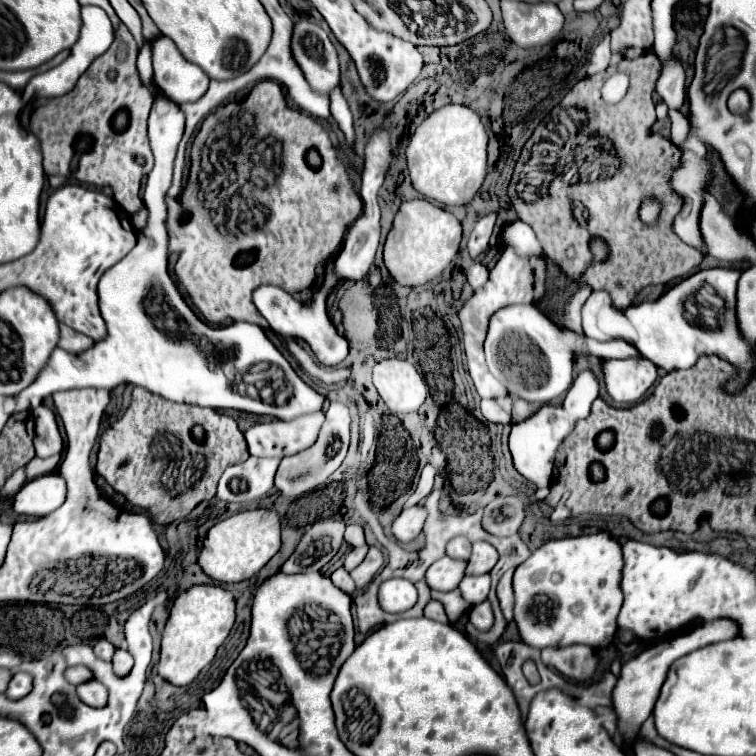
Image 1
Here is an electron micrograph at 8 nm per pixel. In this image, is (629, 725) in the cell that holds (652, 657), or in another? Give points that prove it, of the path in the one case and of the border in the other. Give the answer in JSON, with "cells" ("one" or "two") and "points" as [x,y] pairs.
{"cells":"one","points":[[628,689]]}

